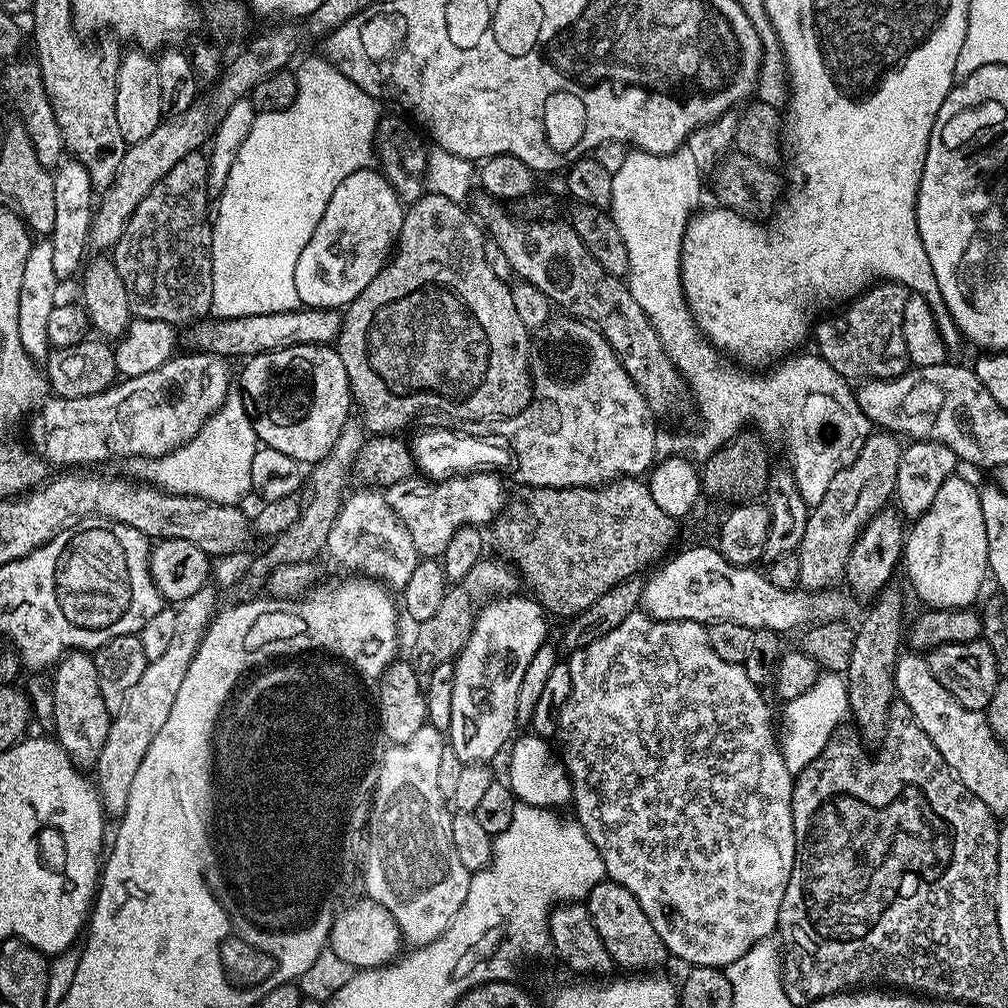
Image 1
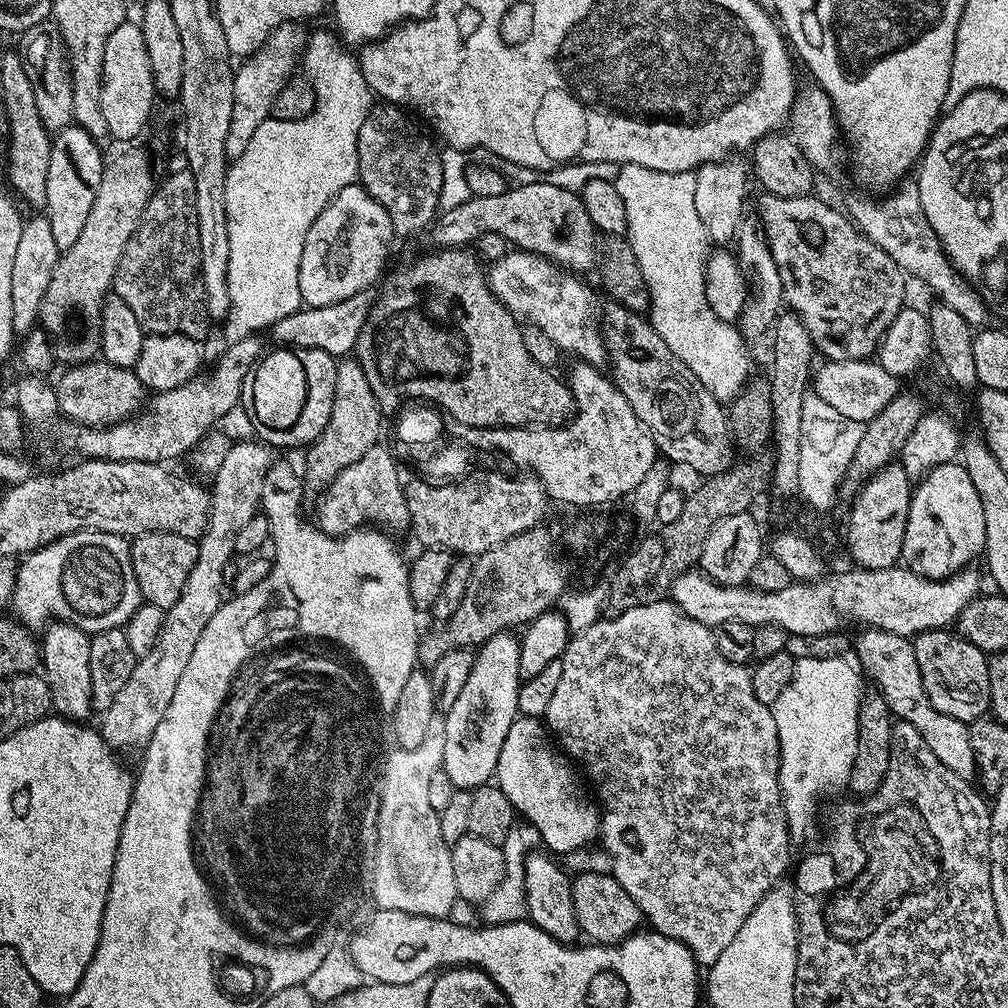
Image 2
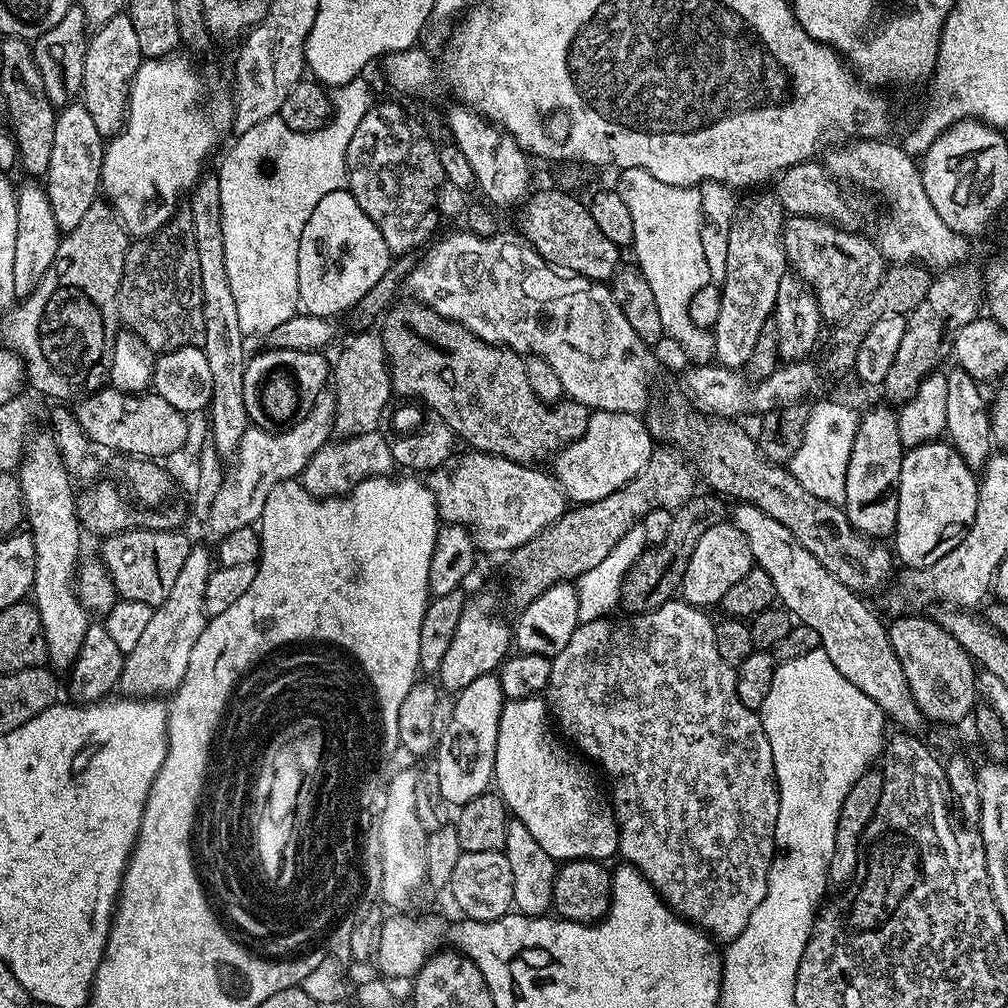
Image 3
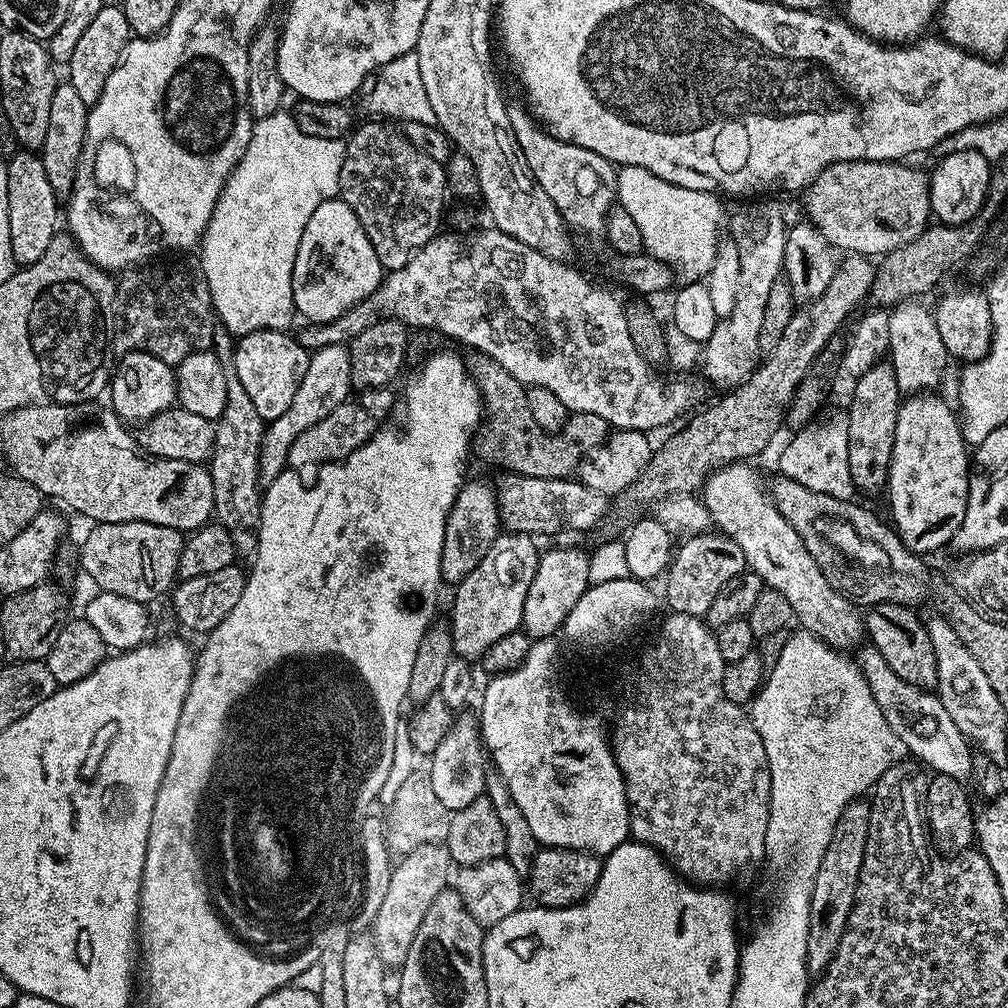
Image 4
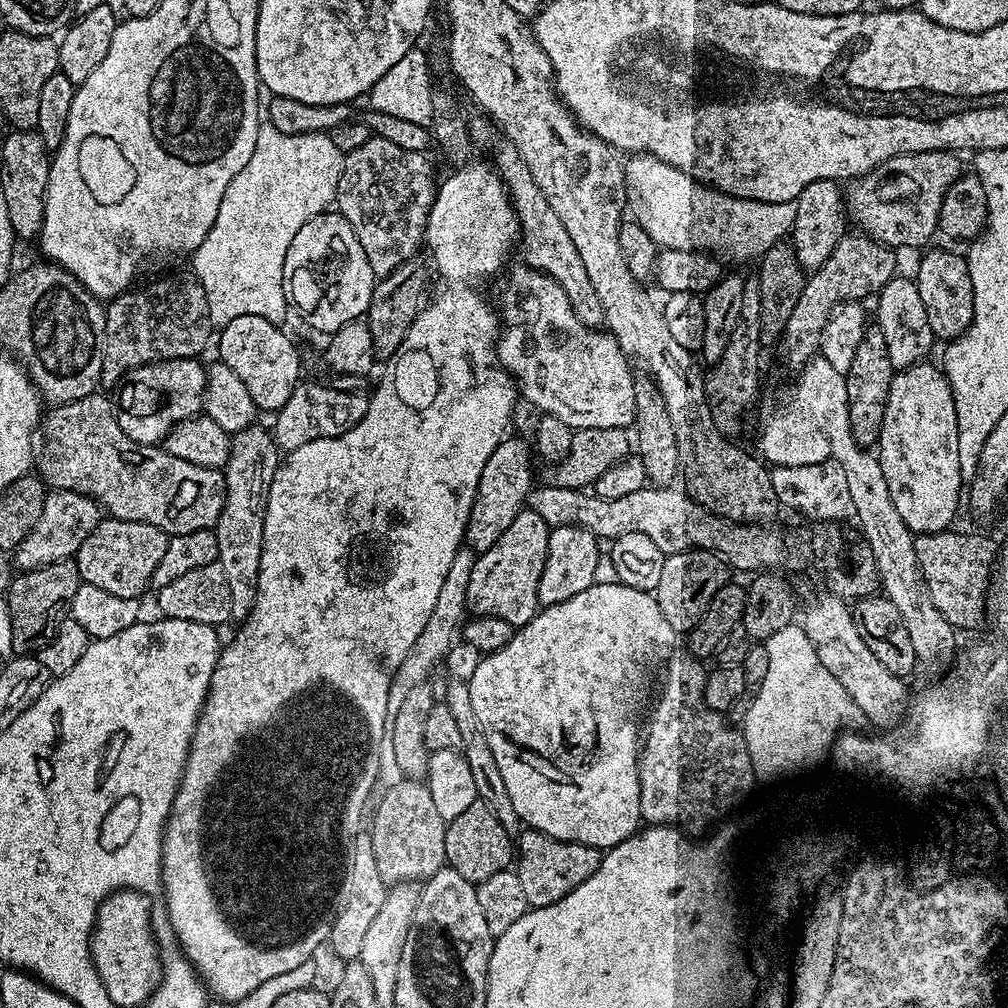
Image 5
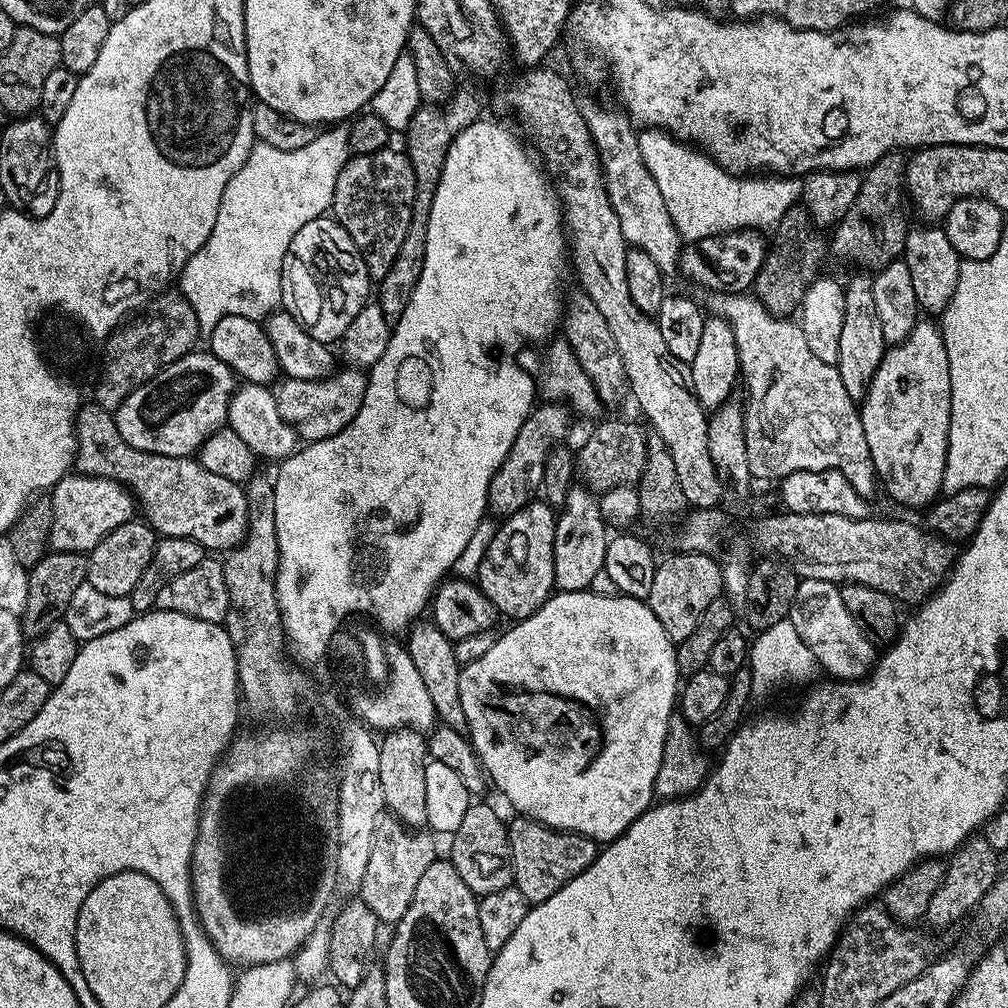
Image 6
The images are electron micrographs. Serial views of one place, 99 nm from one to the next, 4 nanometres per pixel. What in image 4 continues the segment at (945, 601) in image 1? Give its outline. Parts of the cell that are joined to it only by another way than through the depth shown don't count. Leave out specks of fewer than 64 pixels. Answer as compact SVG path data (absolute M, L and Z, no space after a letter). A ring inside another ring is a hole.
M912 394L901 403L886 485L895 532L917 554L951 545L968 505L970 448L964 443L959 415L944 408L943 398L936 395L940 394Z

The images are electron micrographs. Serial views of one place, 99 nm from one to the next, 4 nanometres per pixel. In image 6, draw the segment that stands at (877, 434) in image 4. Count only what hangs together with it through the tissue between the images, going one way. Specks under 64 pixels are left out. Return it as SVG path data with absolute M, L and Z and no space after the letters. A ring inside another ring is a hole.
M860 270L843 285L844 314L842 316L842 334L838 346L838 358L835 366L842 378L842 386L846 386L846 394L854 401L863 401L868 393L870 382L878 370L886 351L886 341L882 334L882 322L878 318L878 306L874 302L872 276Z

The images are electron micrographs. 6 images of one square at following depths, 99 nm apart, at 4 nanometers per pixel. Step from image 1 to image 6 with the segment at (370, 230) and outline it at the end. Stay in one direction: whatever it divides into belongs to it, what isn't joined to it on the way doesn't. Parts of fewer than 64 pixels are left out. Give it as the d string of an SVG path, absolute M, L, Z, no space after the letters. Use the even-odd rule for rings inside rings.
M320 216L314 222L306 222L298 234L294 234L294 242L290 242L290 250L282 262L282 305L283 311L292 315L305 328L311 337L329 346L335 345L343 337L346 326L354 322L354 314L369 303L368 286L370 279L364 265L362 254L356 249L350 234L334 218Z

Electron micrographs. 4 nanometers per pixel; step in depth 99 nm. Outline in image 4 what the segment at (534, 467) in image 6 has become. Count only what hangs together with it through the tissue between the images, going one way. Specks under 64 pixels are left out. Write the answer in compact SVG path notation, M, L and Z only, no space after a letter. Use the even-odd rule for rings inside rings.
M472 480L460 487L458 498L446 518L446 534L442 542L440 579L445 585L455 586L486 558L486 550L502 535L500 507L496 501L496 488L484 480Z

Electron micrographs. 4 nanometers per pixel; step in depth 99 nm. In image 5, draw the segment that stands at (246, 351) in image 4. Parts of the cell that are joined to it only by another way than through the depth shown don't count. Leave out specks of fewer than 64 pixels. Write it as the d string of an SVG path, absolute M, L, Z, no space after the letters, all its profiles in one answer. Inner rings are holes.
M242 314L242 318L234 318L234 322L223 325L218 332L219 363L230 366L230 370L246 382L246 390L250 390L250 398L254 398L261 413L275 414L284 408L292 397L292 391L302 380L300 352L282 329L280 324L272 324L266 318Z

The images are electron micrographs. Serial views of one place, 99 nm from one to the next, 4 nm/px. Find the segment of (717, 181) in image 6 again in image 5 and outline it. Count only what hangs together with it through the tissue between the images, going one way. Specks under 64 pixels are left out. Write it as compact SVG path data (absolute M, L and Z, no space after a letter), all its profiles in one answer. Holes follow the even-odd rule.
M632 154L624 160L624 184L628 188L626 204L631 215L653 239L657 249L703 250L713 254L729 252L732 256L750 256L756 251L763 254L791 233L796 217L795 200L771 204L728 196L725 192L707 187L690 174L647 154Z

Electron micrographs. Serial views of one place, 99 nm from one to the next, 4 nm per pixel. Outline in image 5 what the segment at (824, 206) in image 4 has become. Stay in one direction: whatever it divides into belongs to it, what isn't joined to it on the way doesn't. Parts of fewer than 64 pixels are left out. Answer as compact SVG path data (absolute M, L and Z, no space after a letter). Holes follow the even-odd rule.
M955 151L943 152L907 152L901 156L882 162L865 176L855 177L846 188L846 216L849 221L857 224L859 231L865 236L871 236L879 244L893 250L900 248L923 249L932 235L937 235L940 227L940 211L946 198L946 190L962 174L960 160Z

